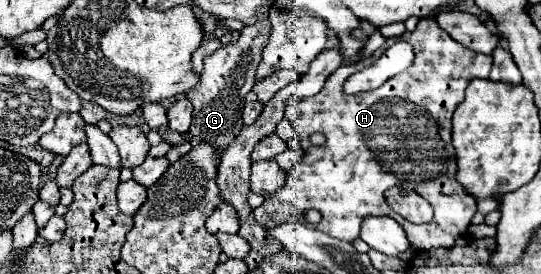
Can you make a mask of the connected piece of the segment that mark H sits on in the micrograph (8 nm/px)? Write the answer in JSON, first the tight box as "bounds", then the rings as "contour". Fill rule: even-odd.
{"bounds":[252,20,492,250],"contour":[[[420,20],[416,30],[404,32],[400,40],[410,42],[412,48],[416,50],[414,64],[406,72],[386,80],[380,88],[372,92],[352,94],[352,96],[346,94],[342,90],[342,84],[354,72],[354,68],[340,66],[336,72],[328,76],[324,88],[316,96],[308,100],[292,102],[298,112],[294,126],[296,126],[300,144],[304,148],[304,158],[298,164],[294,164],[294,168],[286,174],[286,184],[276,194],[270,194],[262,206],[252,210],[252,216],[262,228],[270,230],[276,224],[296,220],[296,216],[292,216],[292,204],[308,204],[308,208],[322,208],[322,222],[316,228],[346,242],[354,242],[360,236],[362,220],[372,214],[386,214],[396,218],[404,226],[408,240],[422,250],[430,250],[436,246],[450,248],[454,240],[466,232],[470,218],[476,214],[476,200],[472,200],[472,196],[468,196],[468,192],[464,192],[460,188],[460,182],[456,180],[456,152],[452,148],[452,130],[450,130],[452,112],[456,104],[464,100],[464,90],[470,84],[470,80],[488,78],[492,68],[492,56],[478,54],[474,50],[464,48],[462,44],[452,40],[442,28],[438,28],[434,20]],[[314,132],[320,132],[326,136],[326,142],[322,146],[314,146],[310,142],[308,136]],[[392,186],[416,188],[418,194],[426,198],[434,208],[432,222],[412,224],[402,216],[398,216],[384,198],[384,192]]]}

